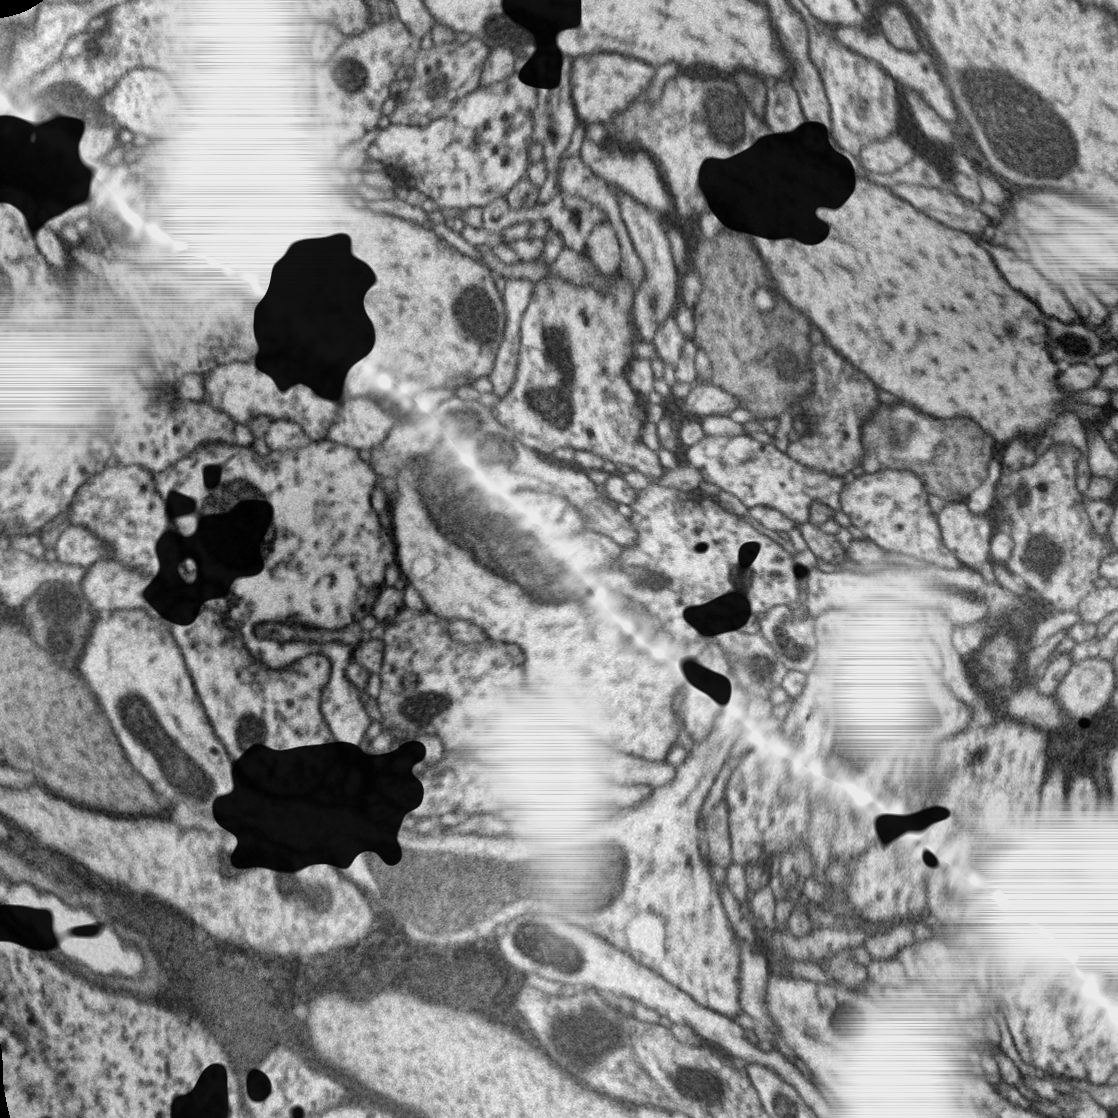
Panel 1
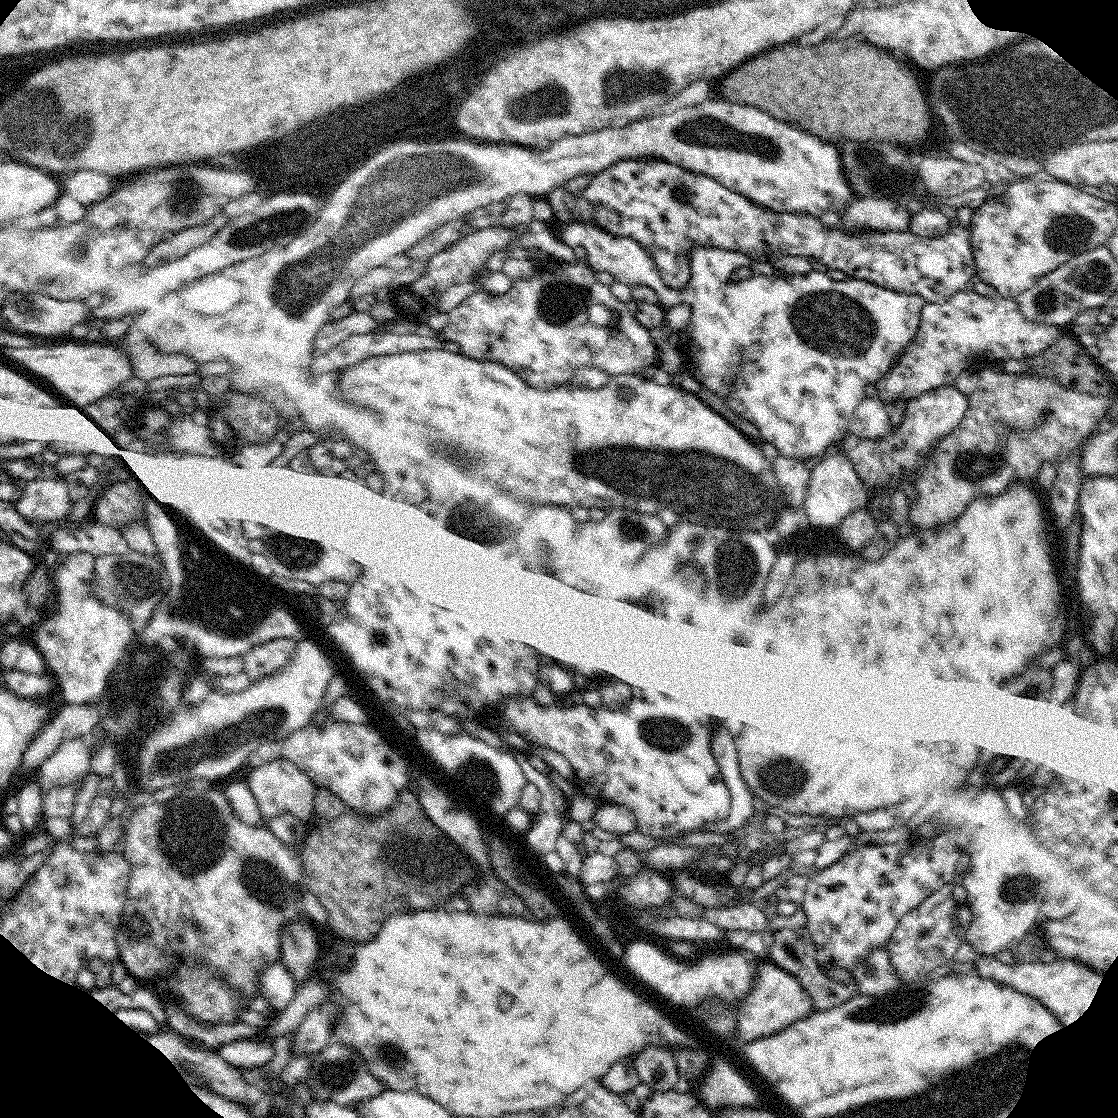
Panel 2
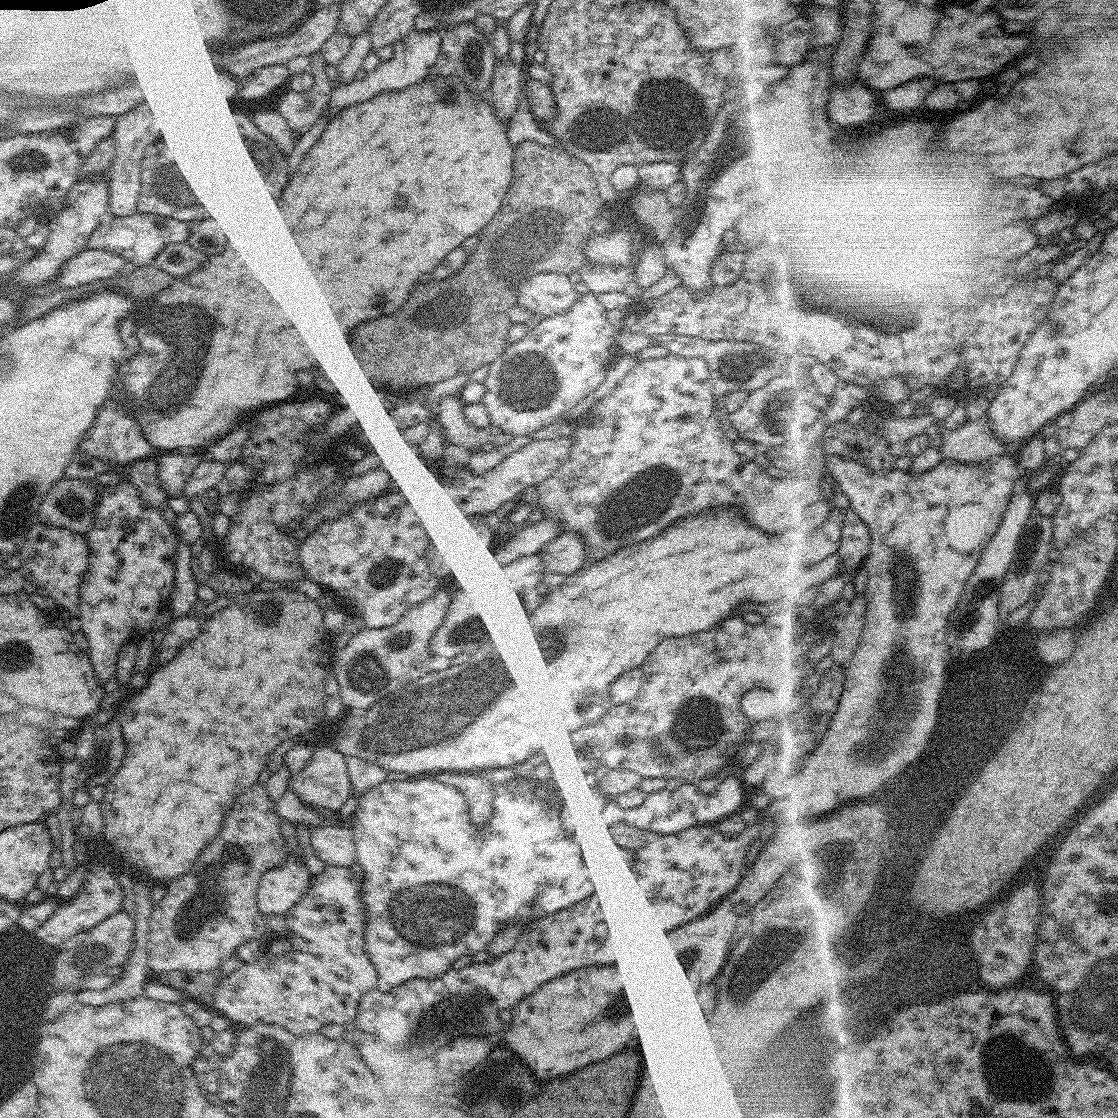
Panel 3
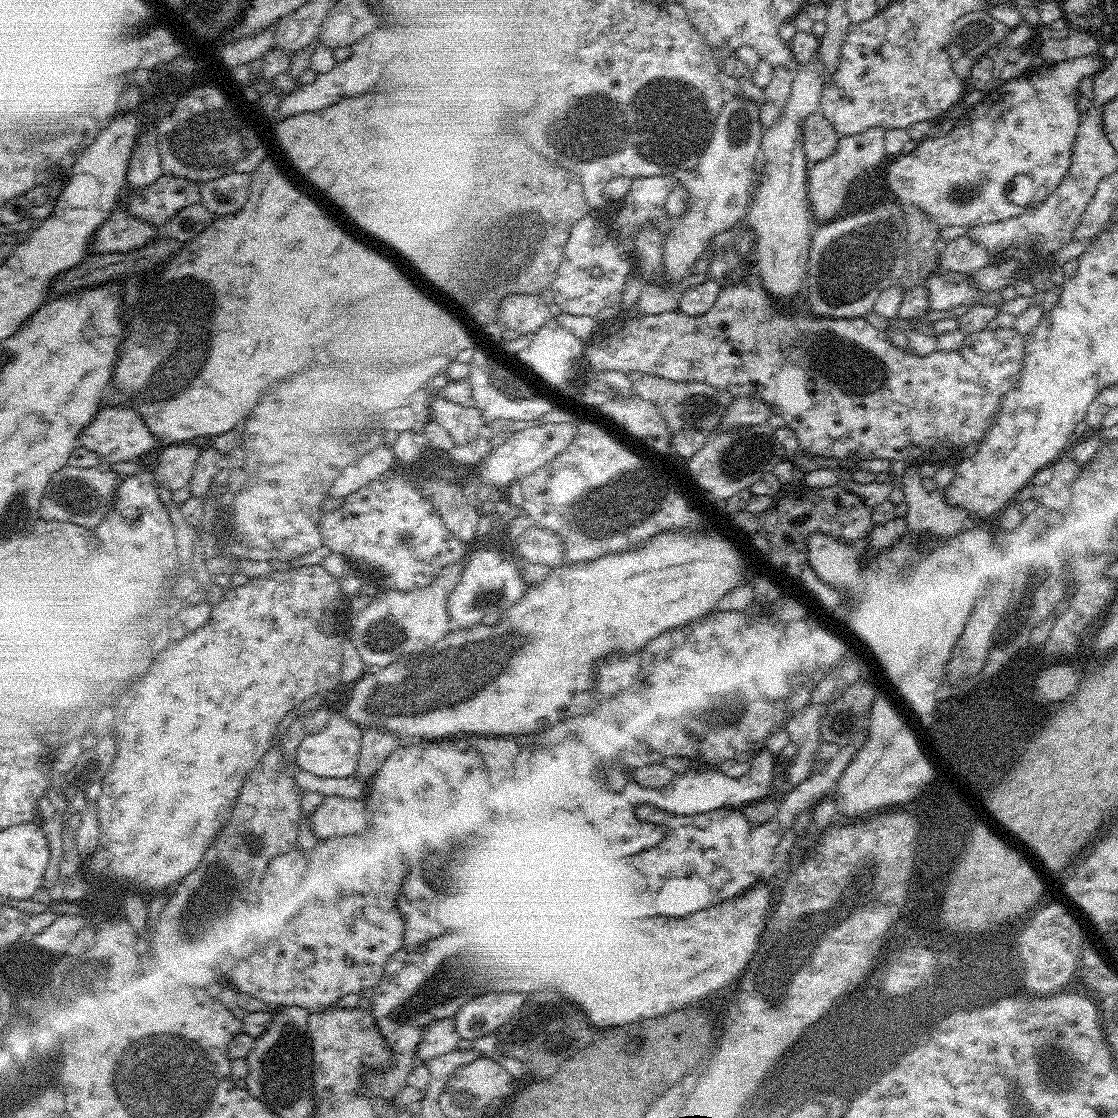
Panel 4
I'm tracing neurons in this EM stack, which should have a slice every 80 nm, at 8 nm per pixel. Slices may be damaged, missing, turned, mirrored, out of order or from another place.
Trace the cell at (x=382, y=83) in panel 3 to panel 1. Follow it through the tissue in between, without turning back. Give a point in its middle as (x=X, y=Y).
(x=1022, y=276)

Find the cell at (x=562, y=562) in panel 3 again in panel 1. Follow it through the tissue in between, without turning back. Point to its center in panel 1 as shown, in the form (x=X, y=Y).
(x=592, y=551)

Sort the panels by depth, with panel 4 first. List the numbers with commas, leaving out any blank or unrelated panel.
4, 3, 2, 1

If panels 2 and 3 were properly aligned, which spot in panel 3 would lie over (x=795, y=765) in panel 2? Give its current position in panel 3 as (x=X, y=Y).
(x=269, y=629)

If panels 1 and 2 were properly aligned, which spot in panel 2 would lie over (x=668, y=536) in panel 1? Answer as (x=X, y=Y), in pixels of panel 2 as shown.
(x=473, y=650)

